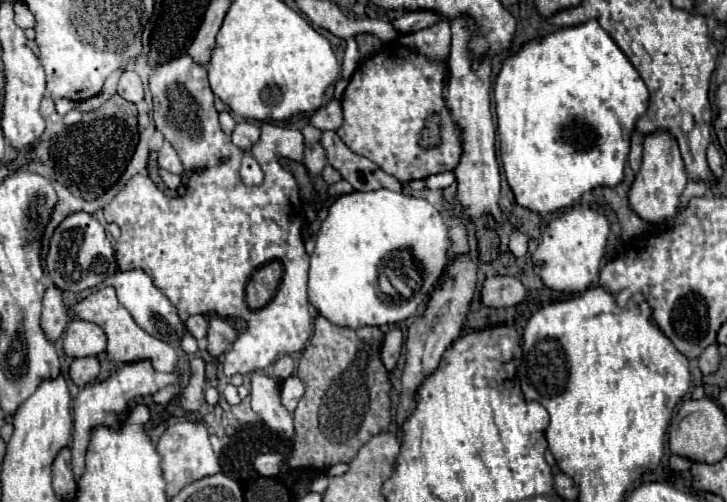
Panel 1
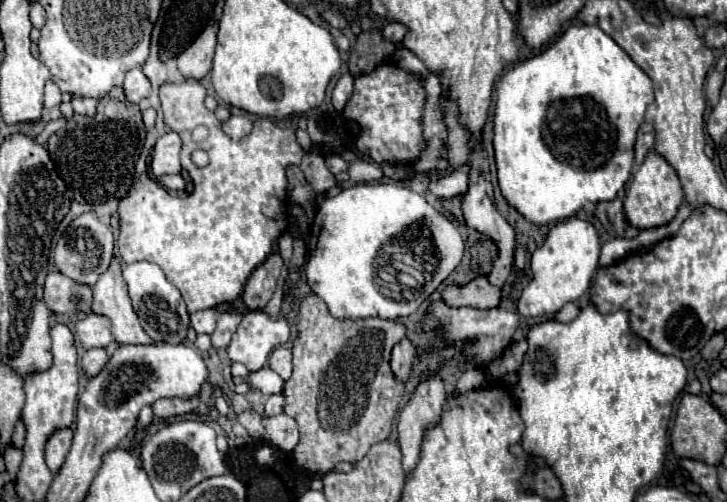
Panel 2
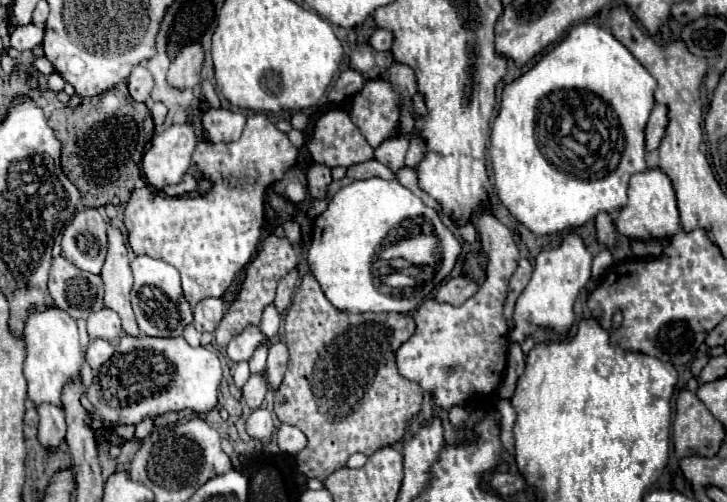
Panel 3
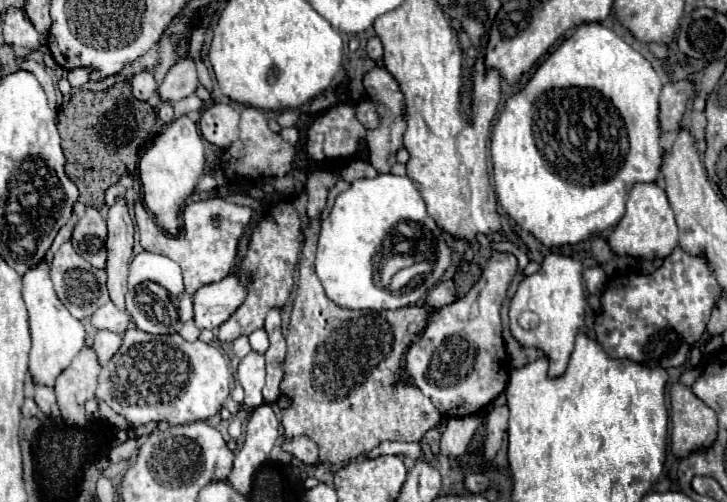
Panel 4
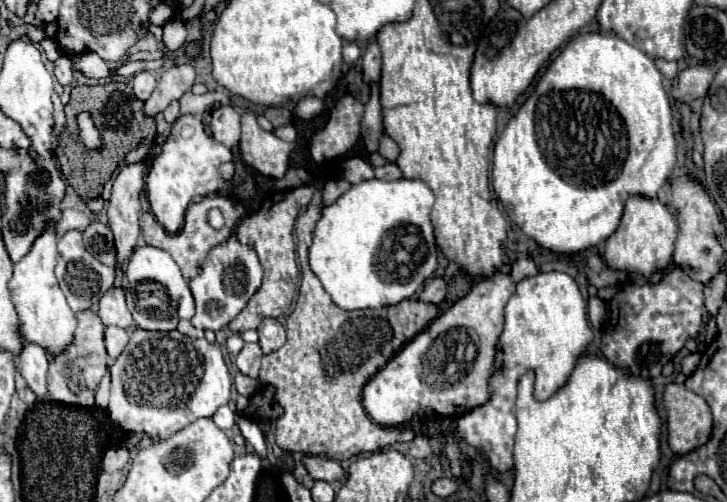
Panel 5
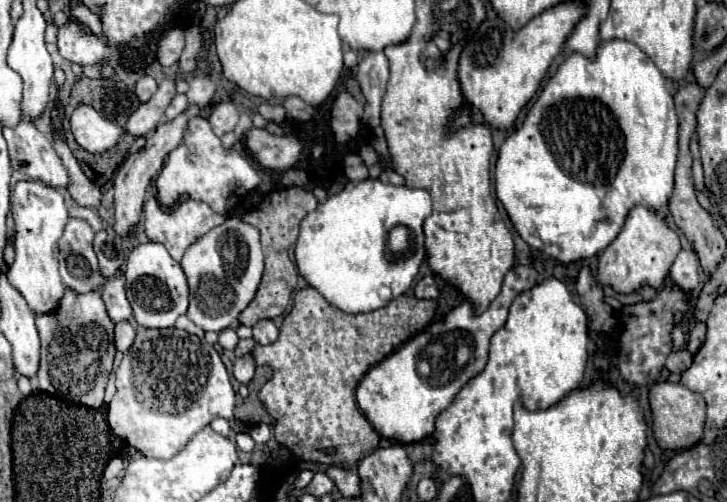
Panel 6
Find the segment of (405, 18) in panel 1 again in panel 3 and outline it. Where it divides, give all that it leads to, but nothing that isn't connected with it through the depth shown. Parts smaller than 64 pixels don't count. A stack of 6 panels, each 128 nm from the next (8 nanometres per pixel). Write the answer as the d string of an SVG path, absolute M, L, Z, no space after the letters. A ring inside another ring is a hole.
M378 28L372 36L370 36L370 44L372 44L372 48L374 50L390 50L392 44L394 42L394 34L390 32L390 30L382 30L382 28Z

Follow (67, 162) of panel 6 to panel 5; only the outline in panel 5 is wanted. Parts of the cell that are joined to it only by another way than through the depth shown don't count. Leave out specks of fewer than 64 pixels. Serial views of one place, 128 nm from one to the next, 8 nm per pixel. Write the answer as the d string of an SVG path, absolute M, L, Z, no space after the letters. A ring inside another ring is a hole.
M58 94L52 96L52 102L54 102L54 108L56 108L56 114L54 114L54 122L56 122L56 126L54 126L54 136L58 138L60 130L64 128L64 122L66 122L66 118L64 118L64 106L60 104L60 96L58 96Z

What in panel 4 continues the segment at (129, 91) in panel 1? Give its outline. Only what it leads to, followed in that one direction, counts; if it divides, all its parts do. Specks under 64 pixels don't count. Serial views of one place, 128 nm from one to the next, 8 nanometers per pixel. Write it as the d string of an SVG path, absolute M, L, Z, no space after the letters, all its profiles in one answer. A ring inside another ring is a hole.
M148 70L134 74L132 78L132 92L136 100L150 100L156 92L156 80Z

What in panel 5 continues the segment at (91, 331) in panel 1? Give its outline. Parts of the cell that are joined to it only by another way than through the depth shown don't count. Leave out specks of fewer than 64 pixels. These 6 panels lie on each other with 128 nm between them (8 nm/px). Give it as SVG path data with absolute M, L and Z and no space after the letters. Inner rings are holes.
M110 288L102 298L100 298L100 310L98 316L104 326L118 326L118 328L130 328L134 324L132 314L128 312L126 300L124 300L124 290L122 288Z

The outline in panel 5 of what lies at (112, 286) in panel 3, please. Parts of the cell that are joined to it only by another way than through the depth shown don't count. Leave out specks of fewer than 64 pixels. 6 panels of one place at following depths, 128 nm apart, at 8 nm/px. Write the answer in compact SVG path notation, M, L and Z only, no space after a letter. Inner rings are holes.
M146 162L122 166L122 170L120 170L120 174L118 174L118 178L112 186L112 198L108 202L108 226L114 232L114 244L116 244L116 266L114 266L116 268L116 280L114 280L114 288L122 288L124 264L132 256L138 234L140 234L138 212L140 212L140 192L144 188L144 174L146 174Z

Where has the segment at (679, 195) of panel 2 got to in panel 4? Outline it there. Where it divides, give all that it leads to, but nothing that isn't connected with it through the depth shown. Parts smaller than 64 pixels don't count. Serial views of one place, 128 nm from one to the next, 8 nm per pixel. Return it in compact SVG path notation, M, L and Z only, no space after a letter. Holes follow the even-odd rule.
M636 182L630 190L630 198L626 202L624 218L612 228L608 236L608 244L616 254L642 256L642 258L664 258L678 244L678 226L674 220L674 212L666 198L666 192L656 182Z

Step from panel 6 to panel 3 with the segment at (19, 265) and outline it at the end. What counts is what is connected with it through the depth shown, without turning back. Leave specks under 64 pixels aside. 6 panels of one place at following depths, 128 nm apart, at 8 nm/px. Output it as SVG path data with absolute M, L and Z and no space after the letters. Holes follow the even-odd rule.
M48 308L46 312L32 312L26 322L24 330L26 342L26 362L24 362L24 376L28 382L28 398L40 404L56 404L62 408L62 390L68 380L76 380L82 364L82 348L76 320L68 316L68 312L60 308Z

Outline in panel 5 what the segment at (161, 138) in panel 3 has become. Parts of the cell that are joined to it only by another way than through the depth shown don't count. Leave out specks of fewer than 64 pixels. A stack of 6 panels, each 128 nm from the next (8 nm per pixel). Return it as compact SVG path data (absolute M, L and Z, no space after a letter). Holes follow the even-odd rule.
M180 116L168 134L168 140L160 144L160 152L152 156L148 174L146 174L146 192L150 210L156 216L156 220L166 228L166 232L176 234L180 232L184 224L184 212L186 206L192 200L204 198L204 196L216 196L216 192L224 186L230 186L230 182L220 180L218 166L222 162L232 160L232 150L216 142L204 132L202 120L196 116Z

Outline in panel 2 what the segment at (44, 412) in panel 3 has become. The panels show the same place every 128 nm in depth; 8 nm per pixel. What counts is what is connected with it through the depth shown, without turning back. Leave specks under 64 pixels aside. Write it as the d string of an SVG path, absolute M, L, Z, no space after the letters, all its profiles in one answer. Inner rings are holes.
M58 430L50 436L48 444L46 444L46 464L50 468L52 474L56 474L60 470L60 464L64 464L66 454L70 452L72 446L72 430Z

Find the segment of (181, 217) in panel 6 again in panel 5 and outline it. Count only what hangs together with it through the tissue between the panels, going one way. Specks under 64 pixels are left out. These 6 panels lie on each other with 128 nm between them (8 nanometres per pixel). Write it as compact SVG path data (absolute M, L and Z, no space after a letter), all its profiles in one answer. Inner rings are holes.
M202 198L200 202L192 202L186 210L186 222L182 226L182 230L178 234L168 234L160 224L158 220L154 218L152 212L142 212L140 216L140 228L142 228L142 236L144 236L144 242L148 246L154 246L154 248L160 248L160 250L166 250L168 254L172 254L172 258L176 260L176 264L180 266L182 274L186 280L192 280L192 276L198 276L200 274L200 268L204 264L204 260L208 258L208 252L224 242L228 242L234 226L240 222L240 218L244 216L246 204L244 202L232 202L230 198ZM210 208L220 208L224 218L226 218L226 224L224 228L220 230L214 230L210 224L208 224L208 218L206 218L206 212Z

